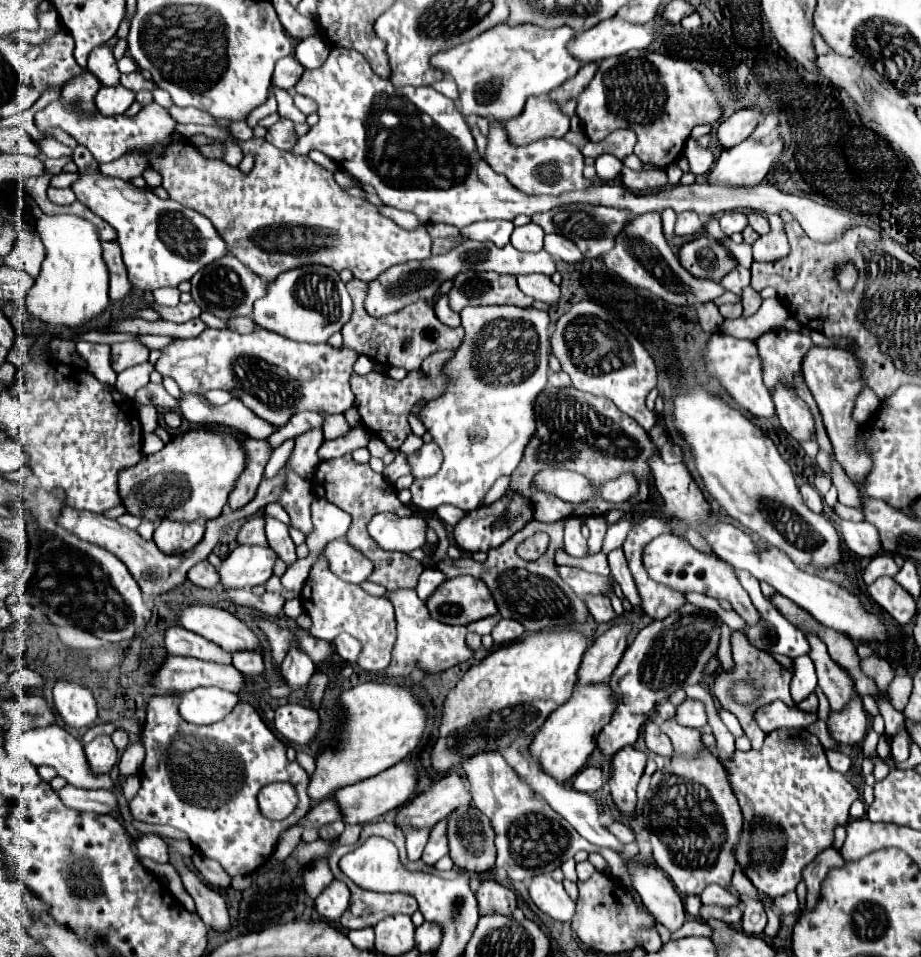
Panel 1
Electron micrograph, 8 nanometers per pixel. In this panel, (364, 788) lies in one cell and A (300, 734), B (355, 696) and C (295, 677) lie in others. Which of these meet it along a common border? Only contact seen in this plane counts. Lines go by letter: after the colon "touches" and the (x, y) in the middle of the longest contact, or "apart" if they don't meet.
A: apart
B: touches (368, 777)
C: apart

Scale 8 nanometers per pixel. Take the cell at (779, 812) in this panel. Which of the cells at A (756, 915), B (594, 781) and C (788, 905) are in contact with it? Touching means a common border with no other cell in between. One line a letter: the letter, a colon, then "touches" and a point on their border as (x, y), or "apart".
A: touches (748, 879)
B: apart
C: touches (784, 893)

